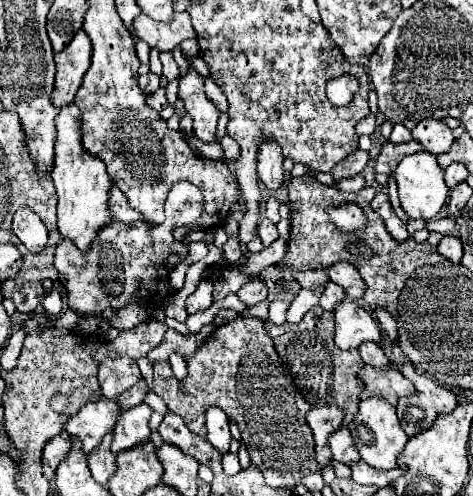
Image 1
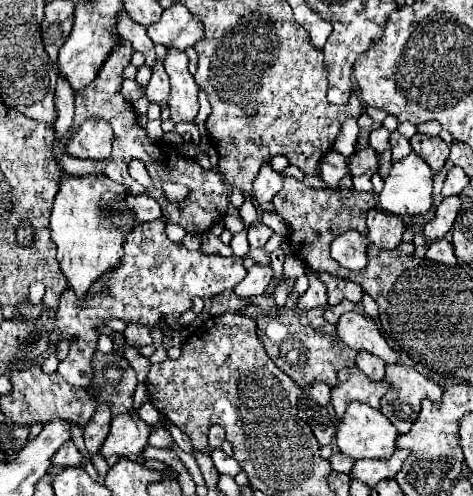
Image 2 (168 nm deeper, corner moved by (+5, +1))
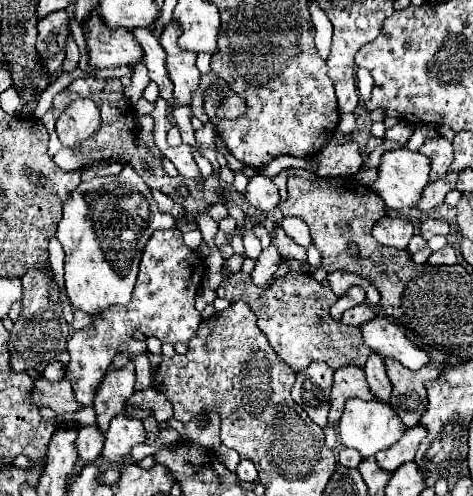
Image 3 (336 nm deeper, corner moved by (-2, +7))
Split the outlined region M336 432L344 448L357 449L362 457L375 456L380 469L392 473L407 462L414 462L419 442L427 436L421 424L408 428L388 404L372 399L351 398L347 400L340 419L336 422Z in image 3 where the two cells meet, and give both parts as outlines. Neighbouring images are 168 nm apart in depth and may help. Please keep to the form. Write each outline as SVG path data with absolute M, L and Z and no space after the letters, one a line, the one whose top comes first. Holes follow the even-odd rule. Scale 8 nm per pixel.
M351 398L347 400L340 419L336 422L336 432L344 448L357 449L362 457L375 456L377 452L389 449L406 434L407 426L388 404L372 399Z
M421 424L407 428L406 434L399 438L389 449L381 450L375 455L375 461L380 469L392 473L407 462L414 462L419 442L427 436L426 429Z

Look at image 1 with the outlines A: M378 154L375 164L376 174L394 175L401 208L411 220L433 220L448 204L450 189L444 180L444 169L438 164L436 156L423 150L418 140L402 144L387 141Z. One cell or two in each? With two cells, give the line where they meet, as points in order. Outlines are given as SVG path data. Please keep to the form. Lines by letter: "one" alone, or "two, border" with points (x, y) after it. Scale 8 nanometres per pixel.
A: two, border (422, 150), (420, 149), (407, 155), (396, 166), (394, 174)

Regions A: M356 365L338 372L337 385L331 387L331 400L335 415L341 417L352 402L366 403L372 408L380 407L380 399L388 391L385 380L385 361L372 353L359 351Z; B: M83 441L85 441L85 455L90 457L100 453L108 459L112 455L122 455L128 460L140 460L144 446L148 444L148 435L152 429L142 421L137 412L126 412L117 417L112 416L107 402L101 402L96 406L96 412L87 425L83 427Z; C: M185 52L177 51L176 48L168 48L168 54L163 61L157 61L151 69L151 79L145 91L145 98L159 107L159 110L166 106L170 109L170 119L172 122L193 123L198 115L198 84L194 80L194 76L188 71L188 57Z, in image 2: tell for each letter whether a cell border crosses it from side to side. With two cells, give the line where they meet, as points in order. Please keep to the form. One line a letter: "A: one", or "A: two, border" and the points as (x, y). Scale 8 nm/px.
A: two, border (354, 366), (370, 380), (384, 380)
B: two, border (113, 417), (108, 427), (108, 432), (99, 447), (99, 452)
C: two, border (162, 61), (161, 65), (167, 75), (169, 85), (167, 105)

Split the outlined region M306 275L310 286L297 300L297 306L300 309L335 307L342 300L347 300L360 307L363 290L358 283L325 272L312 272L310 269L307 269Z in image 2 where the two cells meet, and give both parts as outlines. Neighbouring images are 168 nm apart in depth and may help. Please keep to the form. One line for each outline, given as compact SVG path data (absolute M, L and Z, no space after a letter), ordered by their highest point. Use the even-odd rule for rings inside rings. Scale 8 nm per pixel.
M307 269L307 279L309 279L310 286L303 295L297 300L297 306L300 309L308 310L315 307L325 308L328 304L327 288L318 280L317 272Z
M317 272L317 276L318 280L322 281L327 288L327 306L335 307L342 300L347 300L360 307L363 290L358 283L353 283L353 281L338 278L325 272Z

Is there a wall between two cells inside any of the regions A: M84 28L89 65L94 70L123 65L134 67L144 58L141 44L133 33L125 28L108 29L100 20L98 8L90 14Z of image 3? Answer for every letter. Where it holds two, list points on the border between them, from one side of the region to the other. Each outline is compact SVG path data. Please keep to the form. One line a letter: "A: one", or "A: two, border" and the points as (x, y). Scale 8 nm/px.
A: one

